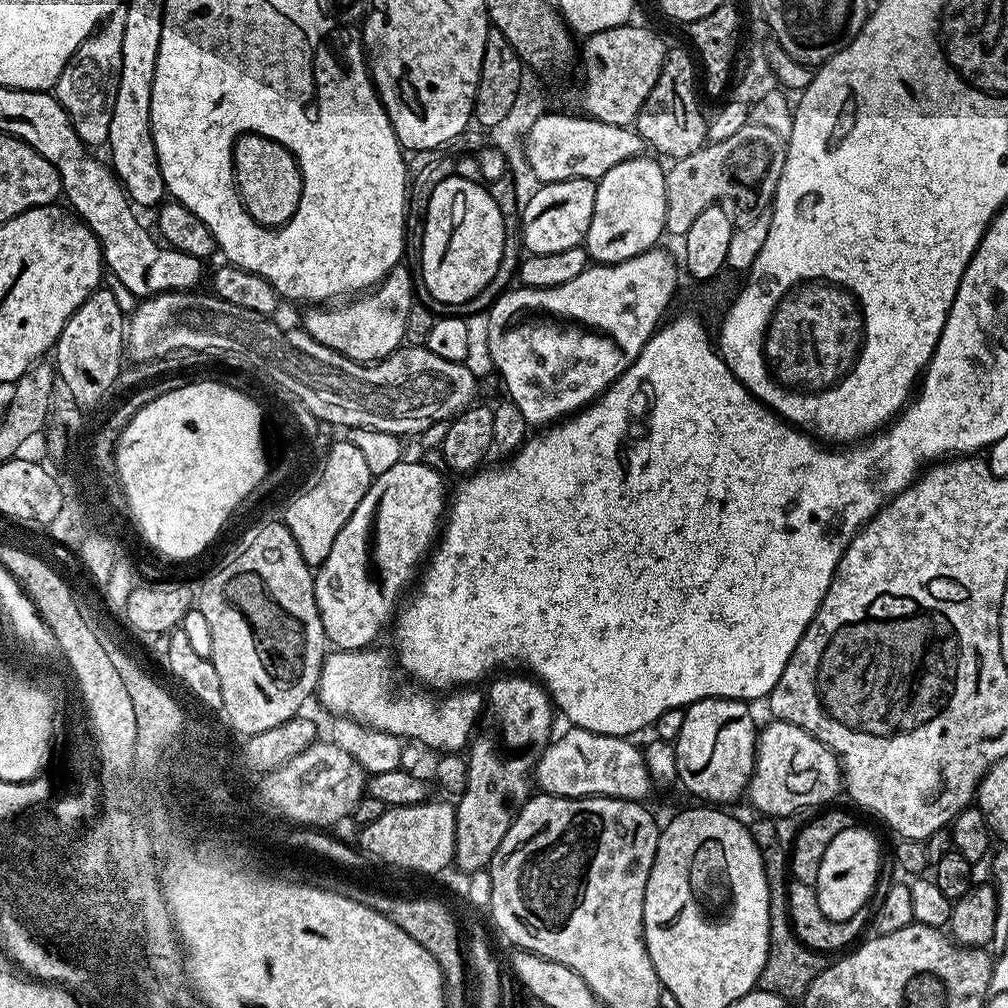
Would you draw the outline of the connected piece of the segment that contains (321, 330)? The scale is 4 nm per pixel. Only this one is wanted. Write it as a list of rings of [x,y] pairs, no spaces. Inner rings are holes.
[[[397,266],[375,288],[365,291],[347,302],[340,302],[335,306],[309,307],[312,309],[305,314],[302,328],[318,342],[322,342],[322,346],[326,346],[335,352],[341,352],[346,358],[361,362],[379,362],[404,344],[406,314],[410,314],[410,306],[413,302],[412,276],[404,269],[404,266]]]

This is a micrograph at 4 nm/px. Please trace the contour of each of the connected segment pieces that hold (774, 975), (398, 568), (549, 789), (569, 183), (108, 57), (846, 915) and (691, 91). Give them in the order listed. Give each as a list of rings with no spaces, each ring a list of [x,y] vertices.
[[[756,819],[760,820],[749,823],[747,830],[752,835],[754,846],[758,846],[760,851],[768,883],[768,953],[766,966],[762,966],[758,988],[769,991],[770,994],[780,995],[786,1001],[800,1002],[810,990],[814,978],[818,978],[818,974],[827,970],[830,960],[825,953],[818,952],[815,948],[807,948],[796,936],[788,913],[789,853],[782,846],[782,842],[778,842],[775,819]]]
[[[401,460],[389,468],[389,470],[383,472],[383,474],[373,477],[371,486],[368,488],[366,494],[363,495],[358,506],[355,507],[354,513],[351,514],[346,525],[338,532],[338,536],[330,548],[330,554],[324,559],[323,563],[319,565],[313,577],[315,582],[315,604],[318,606],[319,617],[322,618],[324,637],[329,645],[332,645],[337,651],[359,651],[376,642],[374,640],[381,628],[385,626],[387,621],[389,623],[391,618],[395,615],[402,597],[405,595],[404,590],[409,583],[409,586],[413,583],[412,571],[417,568],[420,562],[421,564],[423,563],[425,556],[431,551],[432,545],[439,535],[445,510],[446,488],[444,492],[444,482],[438,471],[422,462],[407,462],[407,460]]]
[[[567,727],[566,732],[560,736],[557,735],[544,749],[544,752],[539,758],[539,762],[536,764],[536,770],[534,773],[535,785],[540,789],[540,787],[548,794],[552,794],[554,798],[559,799],[580,799],[582,797],[590,796],[608,796],[614,797],[620,800],[635,800],[637,802],[642,802],[646,800],[646,796],[649,794],[650,790],[653,789],[653,782],[649,778],[649,770],[646,768],[643,751],[637,746],[637,748],[632,744],[632,740],[627,737],[612,736],[612,735],[600,735],[594,734],[593,731],[582,730],[581,728]]]
[[[563,180],[553,184],[541,183],[540,189],[522,204],[522,244],[532,254],[554,254],[558,250],[570,250],[583,241],[588,232],[590,218],[594,214],[594,198],[597,181]]]
[[[120,3],[101,23],[100,28],[82,42],[82,46],[75,51],[70,62],[63,68],[54,89],[54,95],[71,118],[75,132],[90,148],[100,145],[103,147],[109,138],[118,82],[121,80],[122,41],[127,9],[127,3]]]
[[[859,826],[841,830],[826,847],[814,885],[822,914],[826,914],[826,918],[831,920],[850,920],[854,914],[861,912],[879,872],[880,848],[876,845],[875,838]]]
[[[680,48],[673,52],[671,49],[665,55],[658,82],[654,82],[650,98],[642,102],[642,110],[637,114],[634,125],[635,132],[644,139],[649,149],[653,148],[657,152],[653,152],[657,157],[669,156],[668,160],[672,162],[694,154],[708,140],[709,121],[700,109],[700,100],[695,92],[695,88],[698,88],[698,68],[693,57],[689,56]]]

